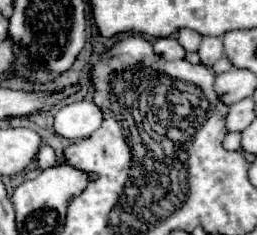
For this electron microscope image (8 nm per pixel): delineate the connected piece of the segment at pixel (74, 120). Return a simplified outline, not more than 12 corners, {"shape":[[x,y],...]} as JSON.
{"shape":[[93,101],[65,105],[55,133],[85,139],[101,127]]}

